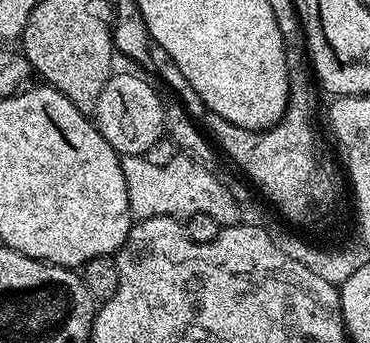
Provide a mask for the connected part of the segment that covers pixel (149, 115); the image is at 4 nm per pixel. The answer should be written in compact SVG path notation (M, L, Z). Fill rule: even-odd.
M116 72L105 83L101 99L97 99L93 121L99 134L115 148L116 153L123 157L142 157L153 143L165 137L164 112L165 101L145 78L135 73Z

